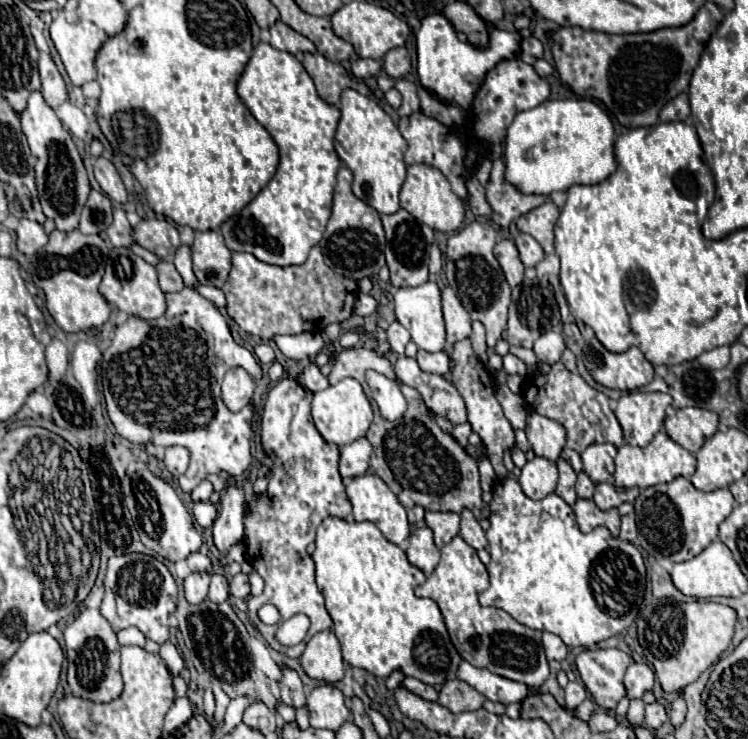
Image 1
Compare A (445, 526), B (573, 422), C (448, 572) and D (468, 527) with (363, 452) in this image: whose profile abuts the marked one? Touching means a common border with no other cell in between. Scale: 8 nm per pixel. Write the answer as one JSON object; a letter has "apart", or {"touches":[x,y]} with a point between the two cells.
{"A":"apart","B":"apart","C":"apart","D":"apart"}

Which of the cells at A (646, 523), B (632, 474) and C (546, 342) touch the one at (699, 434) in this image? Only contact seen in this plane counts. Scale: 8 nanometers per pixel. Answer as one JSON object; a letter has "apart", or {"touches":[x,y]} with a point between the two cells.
{"A":"apart","B":{"touches":[676,441]},"C":"apart"}

